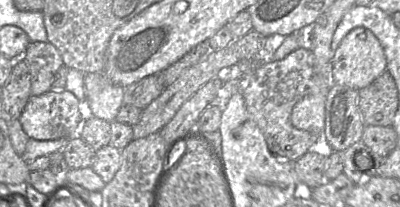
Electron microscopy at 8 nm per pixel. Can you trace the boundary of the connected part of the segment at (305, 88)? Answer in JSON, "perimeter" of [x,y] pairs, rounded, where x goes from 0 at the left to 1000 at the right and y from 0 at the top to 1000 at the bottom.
{"perimeter":[[[748,232],[698,295],[635,314],[635,348],[605,386],[603,449],[620,551],[658,638],[673,725],[705,773],[740,778],[808,667],[808,643],[740,623],[728,589],[735,512],[778,444],[783,353],[783,266]]]}

